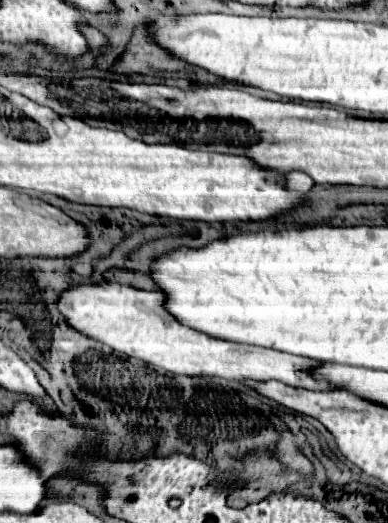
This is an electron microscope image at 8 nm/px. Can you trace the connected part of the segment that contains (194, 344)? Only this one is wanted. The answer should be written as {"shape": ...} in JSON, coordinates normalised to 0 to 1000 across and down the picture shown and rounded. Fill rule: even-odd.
{"shape":[[[273,537],[258,545],[232,541],[211,549],[206,545],[180,549],[155,564],[149,591],[191,629],[222,637],[227,644],[242,644],[247,652],[289,663],[294,671],[325,675],[335,683],[356,683],[438,713],[510,717],[510,721],[577,721],[603,728],[711,725],[737,736],[784,740],[784,744],[820,740],[809,732],[825,732],[825,744],[835,748],[866,744],[856,732],[835,725],[804,725],[799,706],[830,698],[825,690],[804,690],[789,683],[763,683],[747,675],[680,667],[660,660],[598,656],[598,652],[531,641],[448,610],[448,602],[428,595],[423,579],[428,579],[428,564],[412,564],[412,556],[366,556],[330,545]]]}

